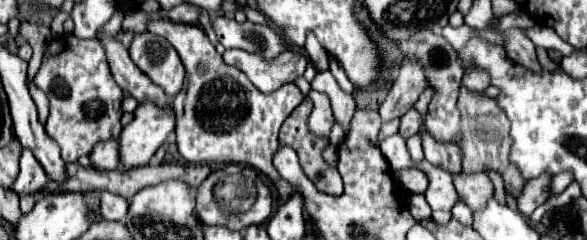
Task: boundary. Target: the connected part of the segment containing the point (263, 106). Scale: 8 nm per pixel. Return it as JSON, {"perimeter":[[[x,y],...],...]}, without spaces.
{"perimeter":[[[154,19],[148,21],[148,31],[168,39],[186,67],[184,105],[174,105],[178,109],[176,143],[180,155],[194,165],[248,163],[266,173],[276,183],[282,201],[288,201],[292,189],[288,183],[278,179],[276,169],[272,167],[272,155],[278,149],[278,131],[284,119],[304,99],[300,89],[294,83],[286,83],[270,95],[260,93],[240,69],[224,63],[222,55],[214,49],[204,29],[198,25],[174,23],[170,19]]]}

